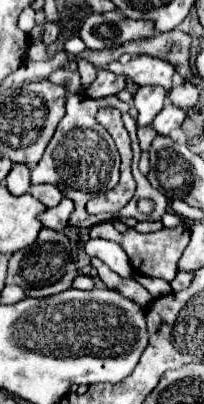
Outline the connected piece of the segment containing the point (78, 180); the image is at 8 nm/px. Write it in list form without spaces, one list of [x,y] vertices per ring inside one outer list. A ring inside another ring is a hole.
[[[70,94],[66,96],[66,116],[60,120],[42,160],[32,168],[32,184],[54,184],[56,188],[60,188],[60,192],[70,198],[76,208],[70,216],[70,224],[72,226],[78,226],[78,228],[92,228],[94,224],[100,224],[100,222],[108,222],[108,220],[114,220],[114,214],[106,216],[106,214],[98,214],[98,216],[90,216],[86,212],[86,202],[98,194],[104,194],[108,190],[112,190],[118,180],[120,180],[120,156],[118,156],[118,150],[116,150],[116,144],[112,140],[112,136],[96,122],[96,112],[100,108],[118,108],[122,112],[122,118],[124,118],[124,126],[132,138],[132,150],[134,150],[134,162],[132,162],[132,174],[138,182],[138,188],[136,188],[136,194],[134,198],[120,210],[120,216],[134,216],[136,220],[160,220],[166,210],[168,210],[168,198],[158,192],[156,188],[150,186],[148,178],[138,170],[138,160],[140,160],[140,146],[138,146],[138,138],[136,138],[136,122],[134,118],[130,116],[130,104],[128,102],[120,102],[116,96],[106,96],[106,98],[98,98],[98,100],[92,100],[92,98],[84,98],[84,94]],[[140,198],[150,198],[154,200],[156,208],[152,214],[142,214],[138,212],[136,208],[136,202]]]

